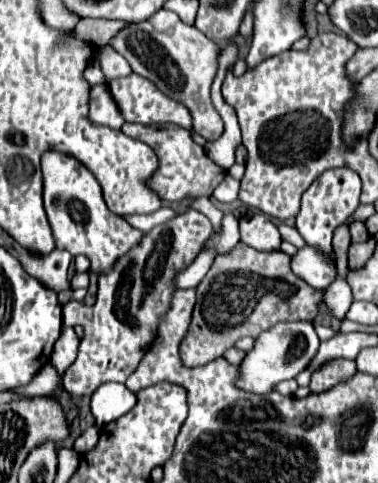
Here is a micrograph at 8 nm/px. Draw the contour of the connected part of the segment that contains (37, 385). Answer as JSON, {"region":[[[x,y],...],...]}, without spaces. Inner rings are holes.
{"region":[[[48,362],[36,372],[36,376],[32,378],[32,382],[28,386],[16,388],[16,392],[28,394],[28,396],[38,396],[38,394],[42,394],[42,396],[50,394],[52,396],[58,388],[60,388],[60,374],[58,374],[56,366],[52,362]]]}

